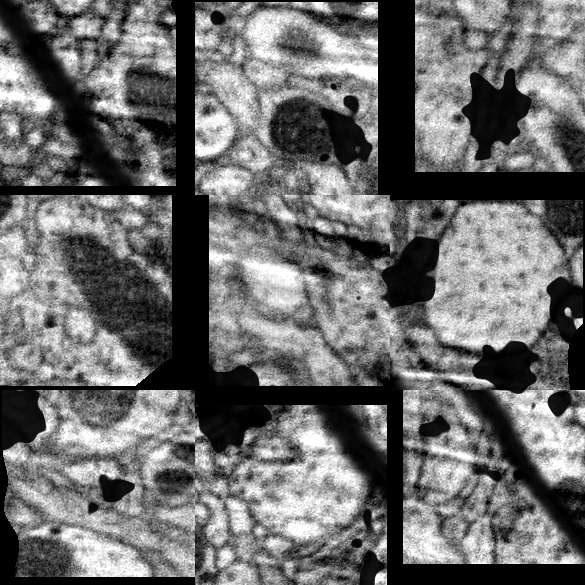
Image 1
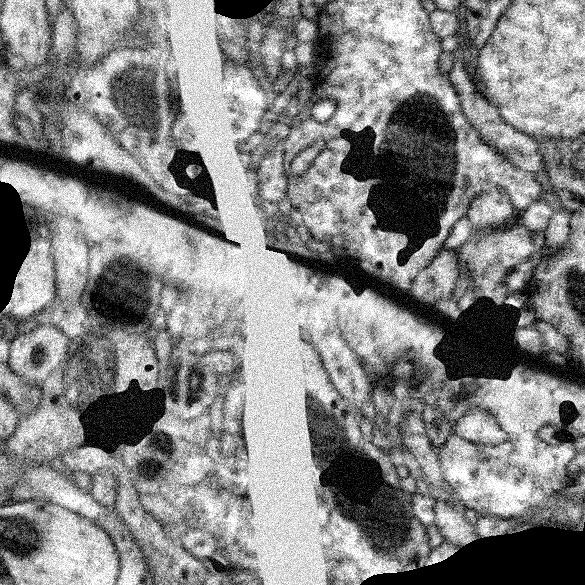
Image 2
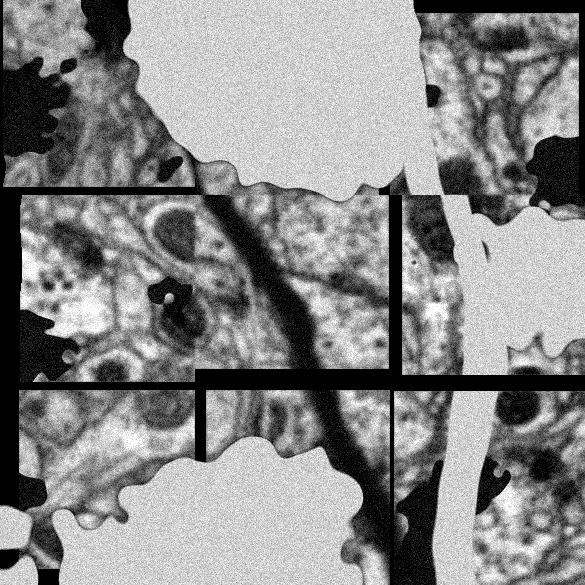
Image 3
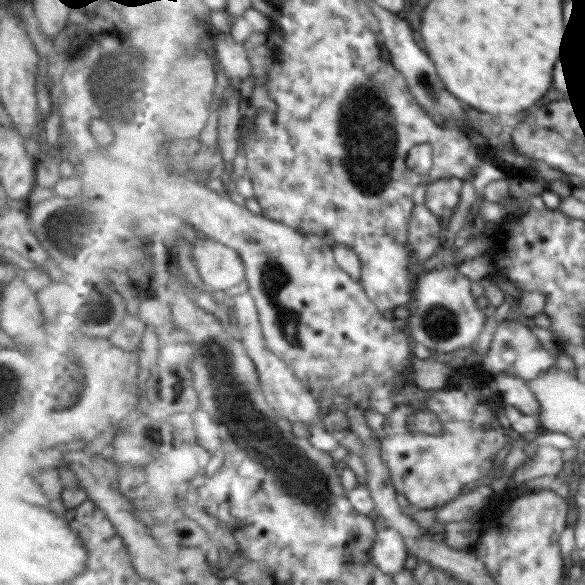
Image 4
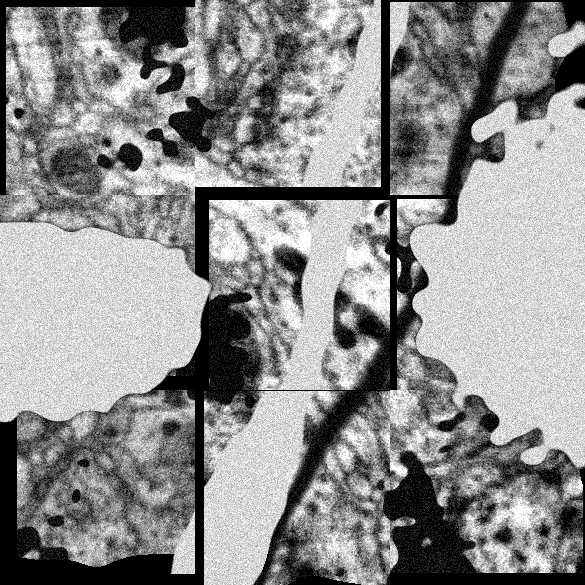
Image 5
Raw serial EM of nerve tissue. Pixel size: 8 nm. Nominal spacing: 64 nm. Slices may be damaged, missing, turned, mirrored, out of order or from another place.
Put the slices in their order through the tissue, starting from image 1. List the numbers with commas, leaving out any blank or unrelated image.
1, 2, 3, 4, 5

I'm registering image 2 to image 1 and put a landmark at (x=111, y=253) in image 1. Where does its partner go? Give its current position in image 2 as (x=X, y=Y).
(x=345, y=437)

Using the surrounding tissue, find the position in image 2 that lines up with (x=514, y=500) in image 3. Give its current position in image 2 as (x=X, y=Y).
(x=522, y=413)

